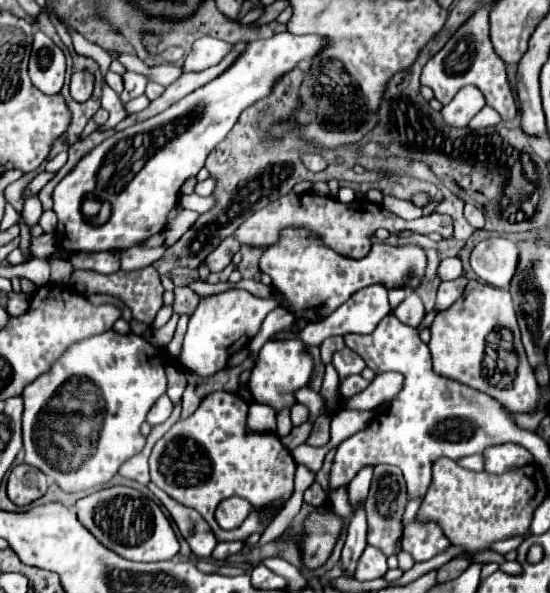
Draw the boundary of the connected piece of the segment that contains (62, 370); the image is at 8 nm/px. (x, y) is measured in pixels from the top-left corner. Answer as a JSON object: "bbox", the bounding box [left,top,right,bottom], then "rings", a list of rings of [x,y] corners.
{"bbox":[22,332,168,492],"rings":[[[104,332],[98,334],[94,338],[82,340],[82,342],[74,342],[74,346],[70,346],[70,350],[66,350],[66,354],[62,354],[62,358],[58,358],[58,362],[54,362],[54,366],[48,370],[48,374],[42,374],[40,378],[36,378],[30,386],[26,386],[26,390],[22,392],[24,396],[24,416],[22,416],[22,430],[24,430],[24,464],[34,466],[38,470],[42,470],[50,482],[56,482],[64,492],[80,492],[80,490],[90,490],[94,486],[106,484],[112,480],[112,476],[118,472],[118,468],[132,458],[134,454],[138,454],[144,444],[146,438],[140,434],[140,426],[146,420],[148,410],[152,408],[152,404],[166,392],[166,374],[164,374],[164,366],[168,364],[168,352],[162,348],[154,348],[150,346],[146,340],[142,340],[140,336],[122,336],[116,332]]]}

